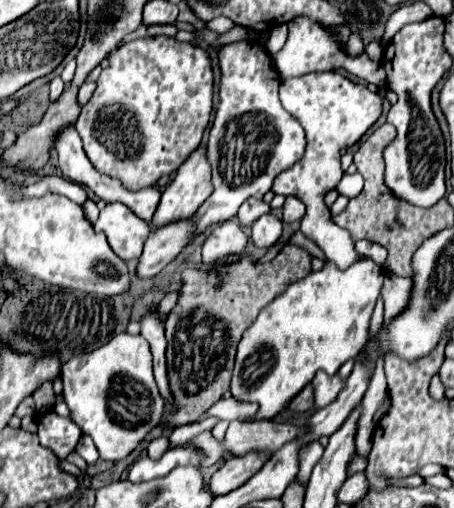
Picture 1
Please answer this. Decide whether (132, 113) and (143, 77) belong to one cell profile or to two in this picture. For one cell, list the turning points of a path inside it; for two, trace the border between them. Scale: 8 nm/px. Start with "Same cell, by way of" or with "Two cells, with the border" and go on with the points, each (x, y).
Same cell, by way of (144, 95)

